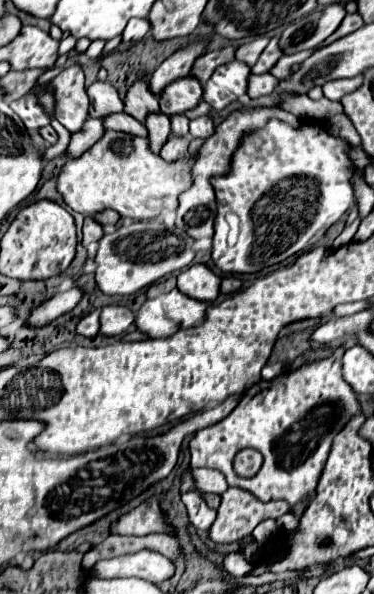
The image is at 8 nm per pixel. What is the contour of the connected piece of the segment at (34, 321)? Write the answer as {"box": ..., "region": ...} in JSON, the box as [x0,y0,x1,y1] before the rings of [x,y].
{"box":[29,288,83,328],"region":[[[69,288],[67,292],[61,292],[53,298],[49,298],[47,302],[43,302],[41,306],[37,306],[31,316],[29,316],[29,326],[33,328],[41,328],[45,324],[49,324],[51,320],[55,320],[57,316],[73,310],[77,306],[77,302],[81,300],[83,292],[79,288]]]}

